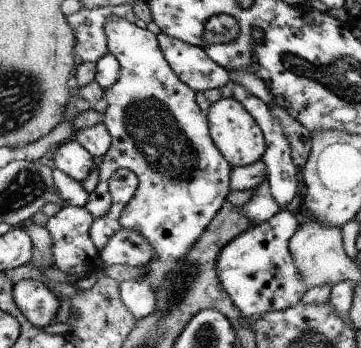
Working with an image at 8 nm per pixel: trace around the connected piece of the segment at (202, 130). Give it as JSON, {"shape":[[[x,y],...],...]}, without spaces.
{"shape":[[[107,17],[105,35],[108,39],[109,52],[120,63],[121,73],[117,83],[104,90],[109,105],[104,113],[103,123],[112,137],[112,142],[99,166],[99,183],[89,194],[89,201],[84,206],[94,218],[107,215],[111,211],[112,204],[108,189],[111,175],[121,168],[129,169],[137,175],[137,191],[129,201],[129,205],[123,209],[119,221],[122,229],[131,229],[143,235],[155,253],[147,265],[139,266],[145,267],[145,277],[141,277],[139,281],[120,280],[119,293],[125,307],[139,320],[155,311],[157,291],[165,285],[167,275],[173,271],[173,267],[180,266],[181,257],[185,255],[188,257],[189,249],[197,243],[201,233],[207,229],[207,225],[225,203],[227,195],[231,192],[229,174],[232,167],[225,161],[225,157],[211,139],[207,114],[199,108],[195,100],[196,91],[185,85],[173,73],[165,61],[157,36],[147,28],[142,29],[123,17]]]}

